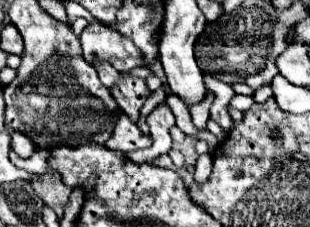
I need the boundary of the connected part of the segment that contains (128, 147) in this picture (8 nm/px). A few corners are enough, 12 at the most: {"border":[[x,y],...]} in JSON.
{"border":[[125,114],[105,142],[123,154],[149,148],[151,138]]}

